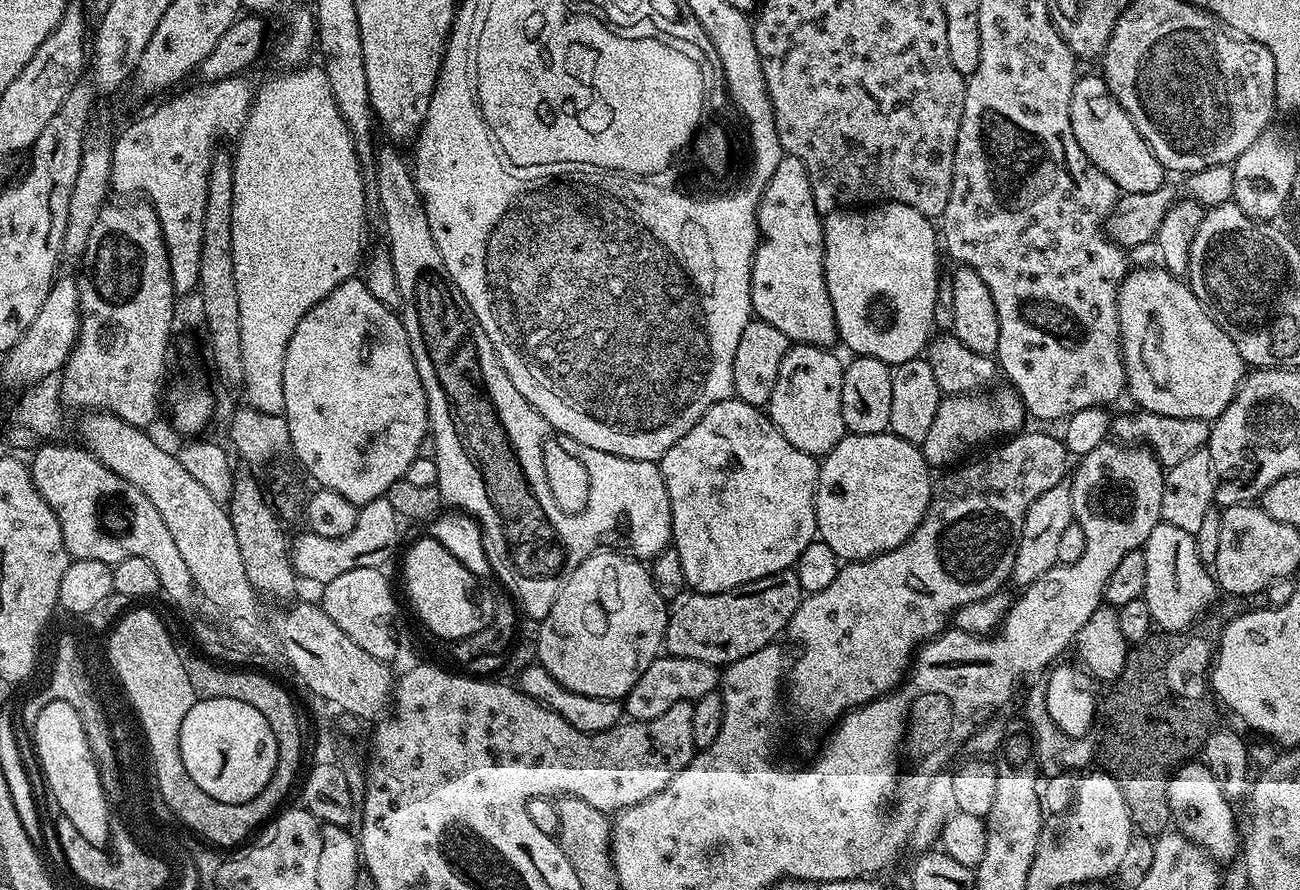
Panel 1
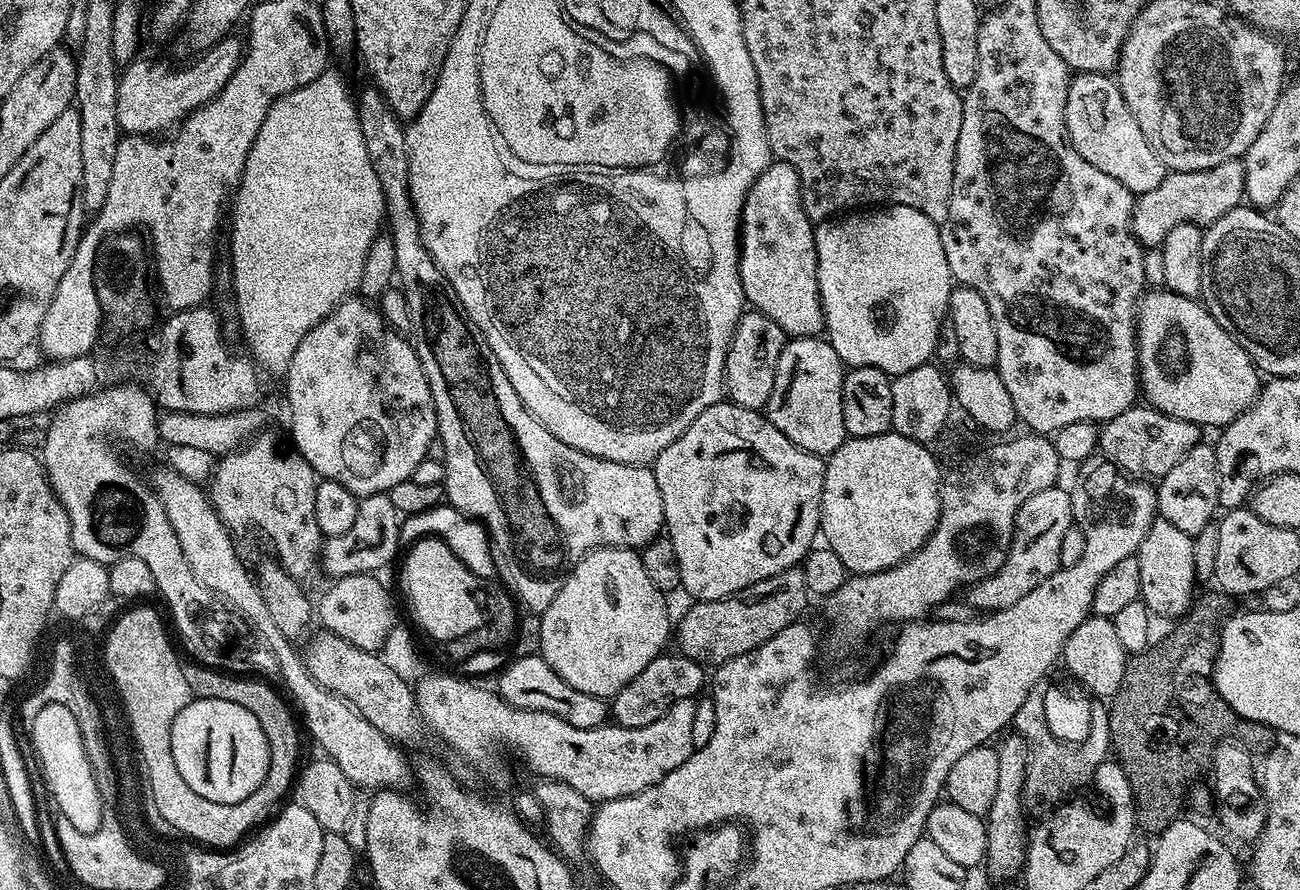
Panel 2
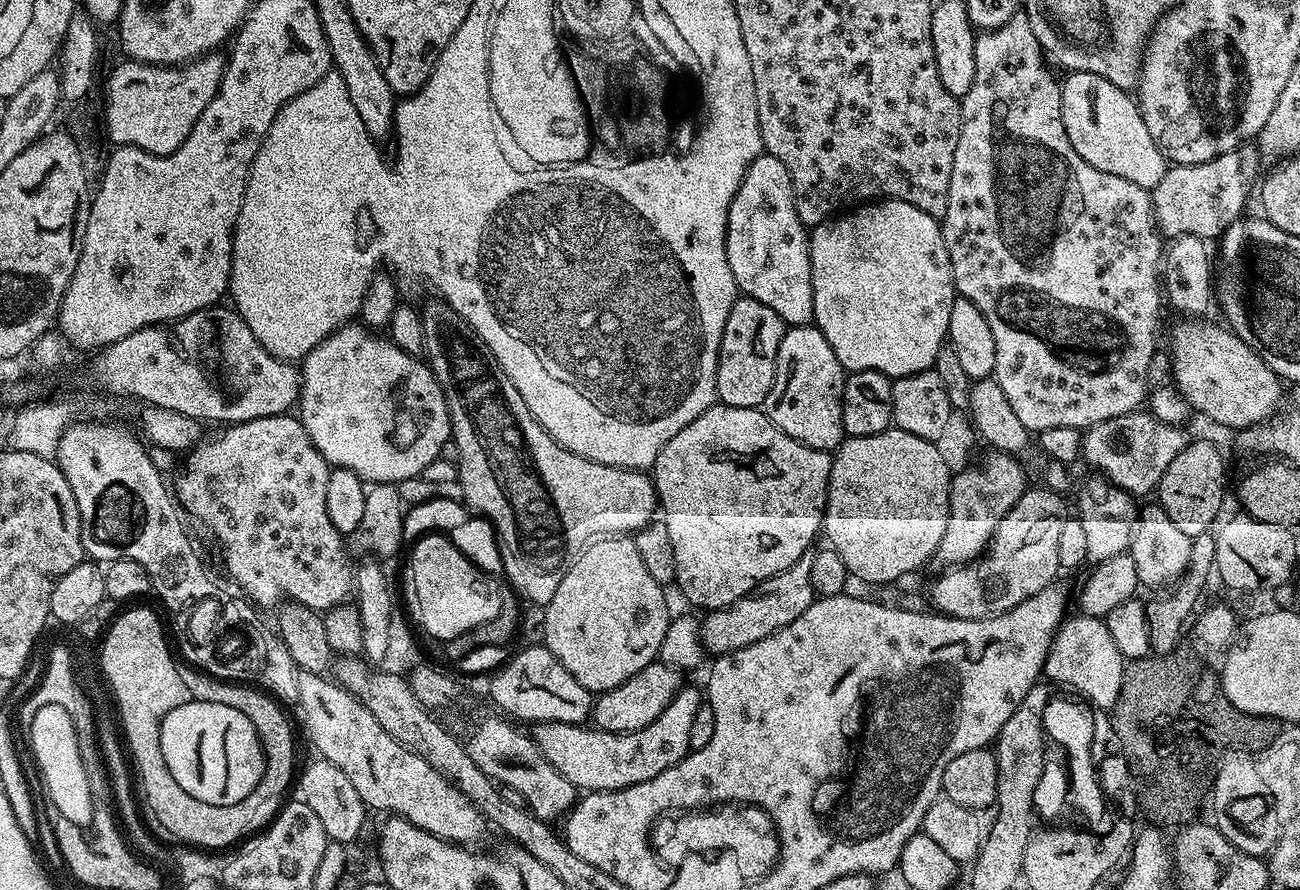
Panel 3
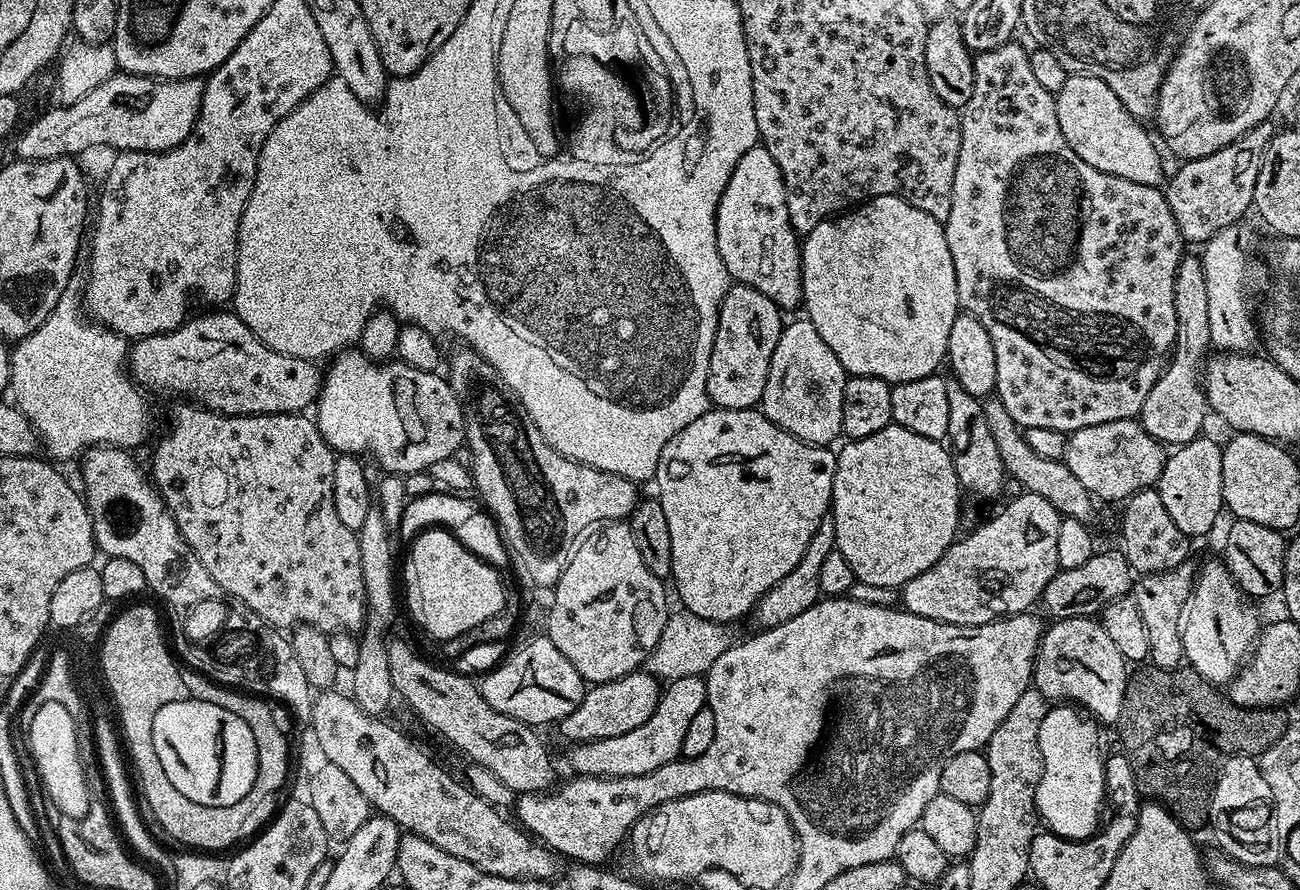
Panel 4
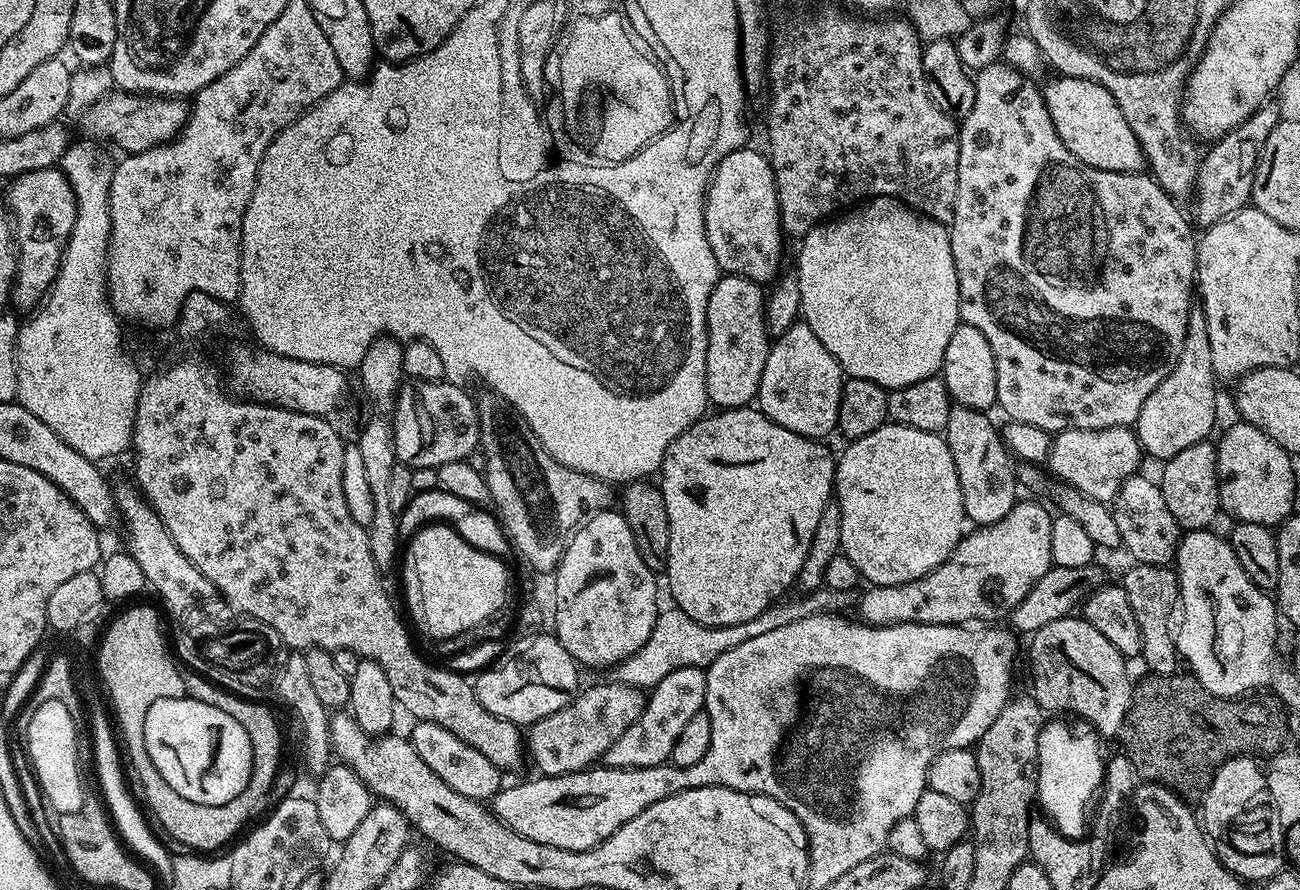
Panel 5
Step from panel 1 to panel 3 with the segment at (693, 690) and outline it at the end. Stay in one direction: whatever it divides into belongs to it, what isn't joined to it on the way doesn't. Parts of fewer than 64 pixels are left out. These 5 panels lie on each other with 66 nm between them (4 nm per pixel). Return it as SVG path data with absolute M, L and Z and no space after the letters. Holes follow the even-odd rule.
M654 662L638 670L638 674L634 674L634 678L626 678L622 686L614 686L614 690L601 692L595 697L591 723L601 732L633 732L650 726L650 722L654 722L654 718L658 718L658 714L662 714L662 710L670 706L670 702L680 691L680 676L681 669L661 662Z

